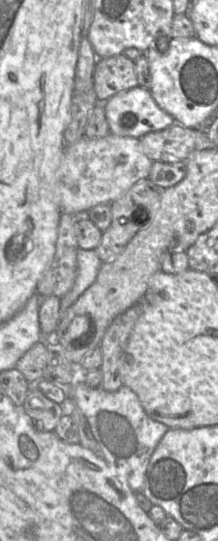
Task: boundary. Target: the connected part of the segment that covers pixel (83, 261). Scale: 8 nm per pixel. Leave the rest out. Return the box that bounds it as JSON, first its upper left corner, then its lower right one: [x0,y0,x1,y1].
[60,249,103,318]

